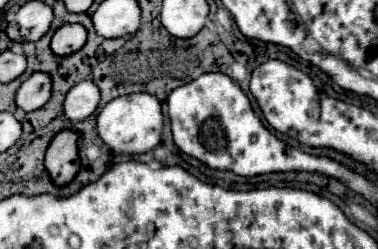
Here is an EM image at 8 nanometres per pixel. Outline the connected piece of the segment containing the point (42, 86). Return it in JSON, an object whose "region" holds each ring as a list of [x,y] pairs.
{"region":[[[33,73],[17,91],[17,107],[23,111],[41,109],[51,97],[51,85],[47,73]]]}

